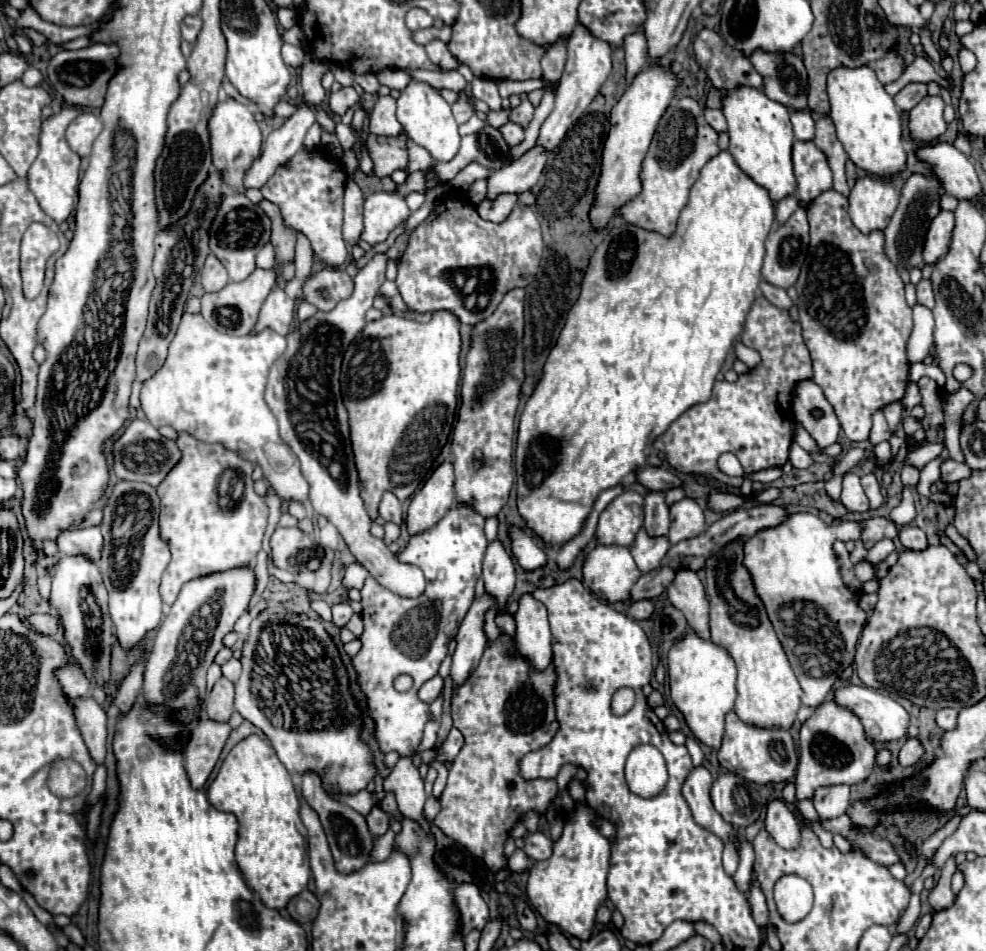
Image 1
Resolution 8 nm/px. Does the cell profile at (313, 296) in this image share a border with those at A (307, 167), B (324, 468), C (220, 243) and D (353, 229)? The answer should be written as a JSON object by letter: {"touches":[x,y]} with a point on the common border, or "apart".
{"A":{"touches":[331,266]},"B":{"touches":[342,300]},"C":"apart","D":"apart"}

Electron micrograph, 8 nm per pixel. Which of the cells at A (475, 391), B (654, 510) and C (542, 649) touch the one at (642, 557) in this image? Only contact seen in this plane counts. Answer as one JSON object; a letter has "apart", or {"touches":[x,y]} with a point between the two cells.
{"A":"apart","B":{"touches":[652,534]},"C":"apart"}

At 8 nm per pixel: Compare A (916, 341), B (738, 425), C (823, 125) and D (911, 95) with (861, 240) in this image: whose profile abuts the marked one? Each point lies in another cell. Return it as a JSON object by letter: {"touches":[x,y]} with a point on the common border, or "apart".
{"A":{"touches":[909,336]},"B":{"touches":[807,349]},"C":{"touches":[839,193]},"D":"apart"}

